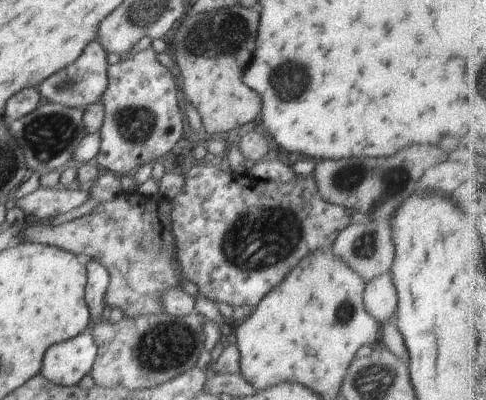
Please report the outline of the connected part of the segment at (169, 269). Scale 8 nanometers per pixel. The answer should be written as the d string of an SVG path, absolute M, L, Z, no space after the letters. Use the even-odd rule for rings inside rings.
M122 191L112 201L102 202L96 209L80 219L76 218L62 225L30 225L24 231L20 231L17 237L30 243L42 243L42 245L54 245L80 258L96 259L106 269L109 275L107 305L119 307L123 317L144 317L152 314L163 313L160 295L170 289L181 289L179 278L185 278L184 271L174 255L176 237L172 231L172 201L165 196L146 197L137 192Z

